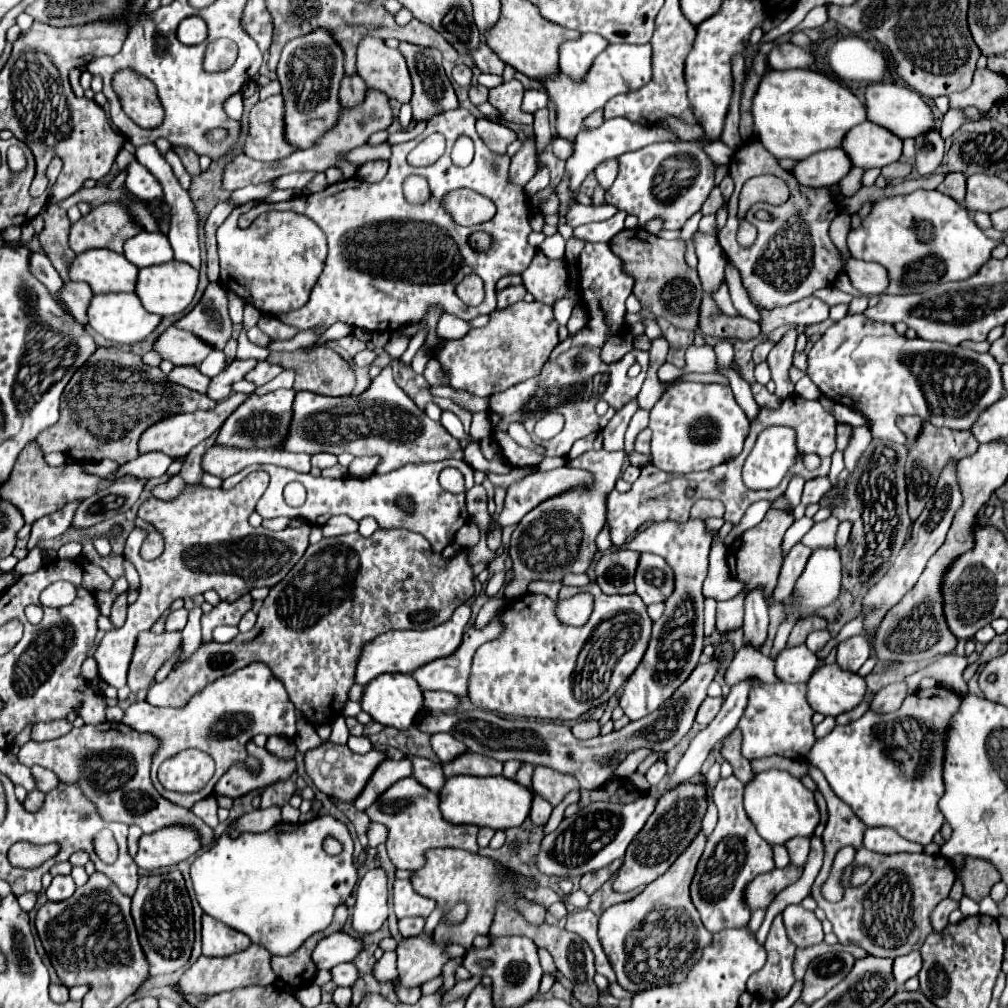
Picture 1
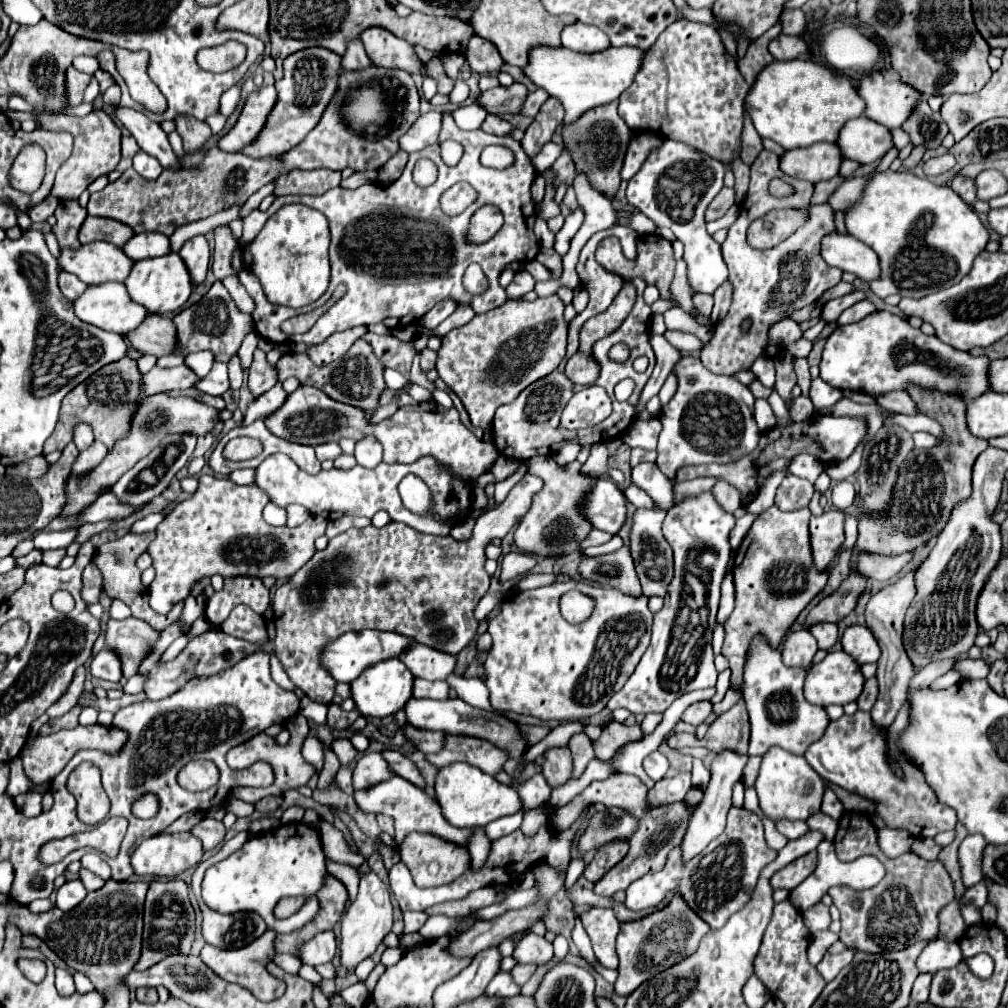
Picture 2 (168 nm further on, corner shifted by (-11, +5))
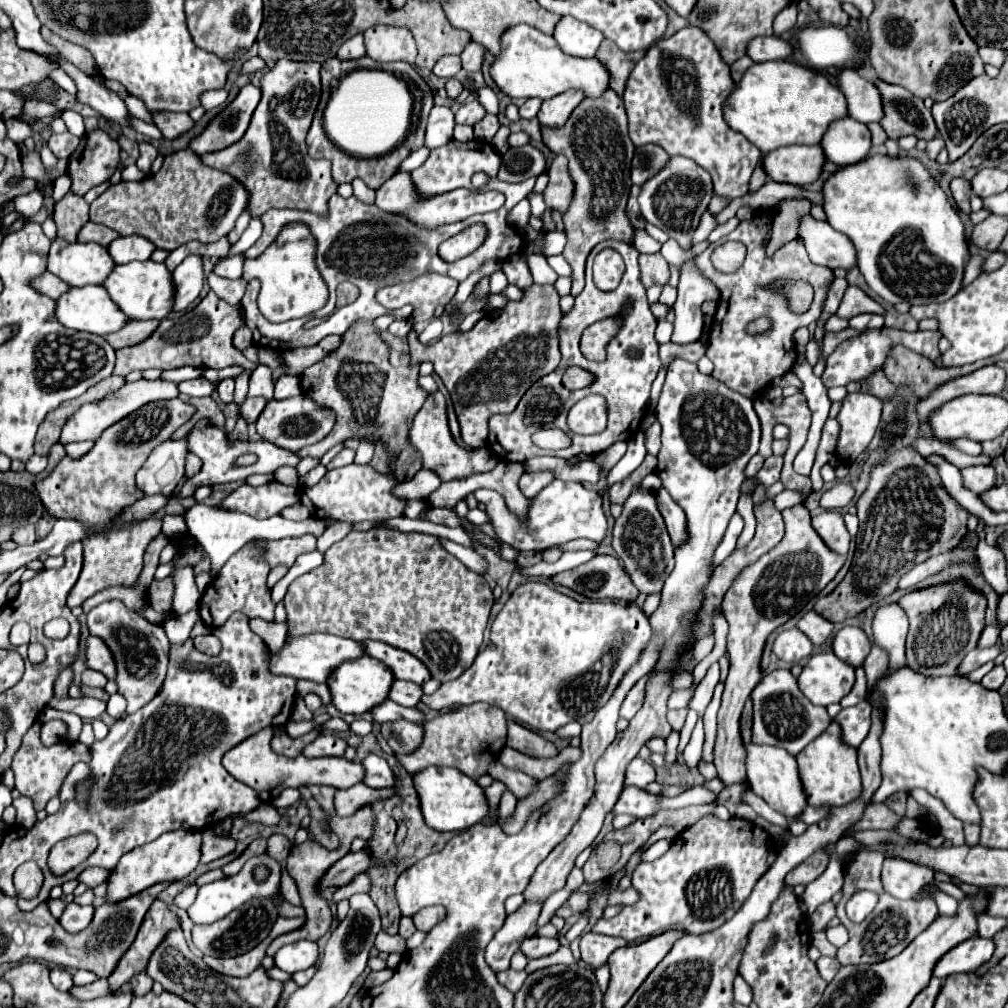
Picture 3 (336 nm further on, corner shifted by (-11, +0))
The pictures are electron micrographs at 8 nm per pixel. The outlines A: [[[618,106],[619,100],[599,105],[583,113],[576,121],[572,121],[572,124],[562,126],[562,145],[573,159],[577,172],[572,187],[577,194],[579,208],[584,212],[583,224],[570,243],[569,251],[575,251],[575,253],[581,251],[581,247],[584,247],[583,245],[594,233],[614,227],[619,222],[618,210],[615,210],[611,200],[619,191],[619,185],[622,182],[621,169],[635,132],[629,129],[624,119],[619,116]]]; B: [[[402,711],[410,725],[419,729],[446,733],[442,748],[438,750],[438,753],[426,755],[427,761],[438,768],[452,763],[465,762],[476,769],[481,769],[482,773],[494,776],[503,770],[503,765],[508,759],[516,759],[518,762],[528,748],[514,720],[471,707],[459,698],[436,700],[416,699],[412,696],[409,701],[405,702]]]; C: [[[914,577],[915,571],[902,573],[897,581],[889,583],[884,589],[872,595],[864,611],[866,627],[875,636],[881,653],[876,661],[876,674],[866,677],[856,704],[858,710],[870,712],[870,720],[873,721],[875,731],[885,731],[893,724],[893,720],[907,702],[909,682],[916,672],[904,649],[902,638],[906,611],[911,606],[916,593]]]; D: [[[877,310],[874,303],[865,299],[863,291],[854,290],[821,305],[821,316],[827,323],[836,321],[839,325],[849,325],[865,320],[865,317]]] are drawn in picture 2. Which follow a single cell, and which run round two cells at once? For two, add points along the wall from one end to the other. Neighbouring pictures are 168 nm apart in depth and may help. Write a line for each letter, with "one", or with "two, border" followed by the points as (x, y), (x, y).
A: two, border (577, 174), (582, 173), (595, 190), (610, 200)
B: two, border (446, 734), (467, 733), (472, 736), (486, 738), (496, 743), (510, 758)
C: two, border (874, 676), (877, 682), (877, 694), (870, 711)
D: two, border (864, 299), (849, 306), (838, 317), (837, 321)

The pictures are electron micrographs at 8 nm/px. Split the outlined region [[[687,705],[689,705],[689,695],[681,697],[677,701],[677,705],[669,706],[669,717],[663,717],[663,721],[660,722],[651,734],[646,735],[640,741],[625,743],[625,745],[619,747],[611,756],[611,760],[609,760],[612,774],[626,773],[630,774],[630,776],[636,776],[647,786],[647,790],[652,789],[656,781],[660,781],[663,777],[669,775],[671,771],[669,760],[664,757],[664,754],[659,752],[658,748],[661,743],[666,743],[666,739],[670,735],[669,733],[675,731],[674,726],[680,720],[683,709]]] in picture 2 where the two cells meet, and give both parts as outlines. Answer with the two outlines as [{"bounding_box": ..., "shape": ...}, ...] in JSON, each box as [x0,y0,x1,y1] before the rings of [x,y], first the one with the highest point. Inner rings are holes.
[{"bounding_box":[609,695,689,790],"shape":[[[689,695],[681,697],[677,705],[669,706],[669,717],[663,717],[663,721],[651,734],[640,741],[625,743],[619,747],[609,760],[612,774],[626,773],[636,776],[647,786],[647,790],[652,789],[655,782],[643,770],[642,761],[651,752],[658,750],[661,743],[666,743],[669,733],[675,731],[674,726],[680,720],[687,705],[689,705]]]},{"bounding_box":[642,750,671,782],"shape":[[[659,750],[651,752],[643,759],[642,768],[653,782],[660,781],[671,771],[669,760]]]}]

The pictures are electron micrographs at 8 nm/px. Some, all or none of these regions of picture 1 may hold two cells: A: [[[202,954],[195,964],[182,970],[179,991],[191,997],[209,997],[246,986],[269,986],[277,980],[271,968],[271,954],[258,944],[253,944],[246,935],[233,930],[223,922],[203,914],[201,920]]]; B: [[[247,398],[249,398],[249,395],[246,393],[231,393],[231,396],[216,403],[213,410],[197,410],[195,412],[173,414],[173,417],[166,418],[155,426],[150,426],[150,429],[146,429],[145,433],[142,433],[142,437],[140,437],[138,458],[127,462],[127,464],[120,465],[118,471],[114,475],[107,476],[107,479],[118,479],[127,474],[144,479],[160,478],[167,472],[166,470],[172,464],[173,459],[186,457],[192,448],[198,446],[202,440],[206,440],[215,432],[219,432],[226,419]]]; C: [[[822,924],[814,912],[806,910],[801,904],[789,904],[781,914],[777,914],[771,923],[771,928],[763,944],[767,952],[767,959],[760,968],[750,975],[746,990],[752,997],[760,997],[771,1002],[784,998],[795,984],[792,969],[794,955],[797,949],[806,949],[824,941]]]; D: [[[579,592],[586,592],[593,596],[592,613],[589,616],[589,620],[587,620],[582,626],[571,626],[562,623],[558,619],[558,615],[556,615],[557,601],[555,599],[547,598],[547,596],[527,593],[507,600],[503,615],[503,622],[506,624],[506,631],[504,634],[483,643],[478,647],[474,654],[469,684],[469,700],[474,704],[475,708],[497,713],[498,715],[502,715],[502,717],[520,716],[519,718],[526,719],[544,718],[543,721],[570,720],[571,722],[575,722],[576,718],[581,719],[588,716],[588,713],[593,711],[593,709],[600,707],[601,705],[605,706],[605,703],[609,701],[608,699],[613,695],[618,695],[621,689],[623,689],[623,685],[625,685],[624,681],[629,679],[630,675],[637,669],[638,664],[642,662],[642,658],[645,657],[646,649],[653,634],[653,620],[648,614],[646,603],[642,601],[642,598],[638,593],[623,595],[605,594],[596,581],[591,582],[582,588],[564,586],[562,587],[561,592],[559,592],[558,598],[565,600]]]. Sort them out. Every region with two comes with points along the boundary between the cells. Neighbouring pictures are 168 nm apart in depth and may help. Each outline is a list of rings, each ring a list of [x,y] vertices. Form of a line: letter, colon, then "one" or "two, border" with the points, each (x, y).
A: two, border (252, 942), (245, 949), (230, 955), (202, 955)
B: two, border (139, 454), (157, 450), (167, 454), (172, 459)
C: two, border (781, 914), (787, 938), (797, 948)
D: one

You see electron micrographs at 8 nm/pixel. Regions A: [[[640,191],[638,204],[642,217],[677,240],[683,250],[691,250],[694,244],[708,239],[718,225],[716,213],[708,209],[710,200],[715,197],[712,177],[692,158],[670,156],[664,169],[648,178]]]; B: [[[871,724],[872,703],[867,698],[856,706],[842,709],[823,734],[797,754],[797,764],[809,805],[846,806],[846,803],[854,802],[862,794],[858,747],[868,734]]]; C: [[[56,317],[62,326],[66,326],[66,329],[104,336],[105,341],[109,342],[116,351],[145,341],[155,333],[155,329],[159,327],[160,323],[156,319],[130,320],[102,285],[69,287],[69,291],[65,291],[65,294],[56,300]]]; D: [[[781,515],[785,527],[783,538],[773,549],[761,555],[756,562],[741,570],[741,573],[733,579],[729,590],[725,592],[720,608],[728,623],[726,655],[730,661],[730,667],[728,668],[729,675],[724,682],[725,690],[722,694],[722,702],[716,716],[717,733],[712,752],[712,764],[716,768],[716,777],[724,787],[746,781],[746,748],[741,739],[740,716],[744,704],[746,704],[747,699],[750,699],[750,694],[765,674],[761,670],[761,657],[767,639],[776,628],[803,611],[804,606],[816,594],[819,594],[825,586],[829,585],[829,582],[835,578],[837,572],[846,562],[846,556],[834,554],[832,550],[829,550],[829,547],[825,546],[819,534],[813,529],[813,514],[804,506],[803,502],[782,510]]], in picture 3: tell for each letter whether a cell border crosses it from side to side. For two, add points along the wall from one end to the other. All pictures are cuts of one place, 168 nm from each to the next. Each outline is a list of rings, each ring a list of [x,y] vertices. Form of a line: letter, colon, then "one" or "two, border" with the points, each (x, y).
A: two, border (708, 209), (700, 216), (694, 229), (692, 236), (694, 243)
B: two, border (833, 720), (840, 726), (841, 738), (848, 745), (857, 747)
C: two, border (129, 319), (117, 331), (108, 333), (104, 337)
D: one

